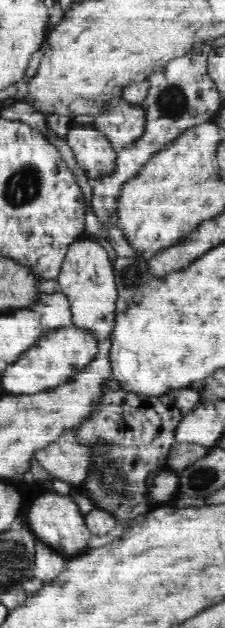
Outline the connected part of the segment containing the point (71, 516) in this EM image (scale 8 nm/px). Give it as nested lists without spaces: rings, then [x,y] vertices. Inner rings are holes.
[[[49,492],[49,494],[37,496],[29,508],[27,522],[39,541],[49,545],[62,556],[75,557],[87,551],[91,531],[84,523],[84,515],[81,514],[79,507],[73,503],[73,499],[69,495],[59,496]]]

